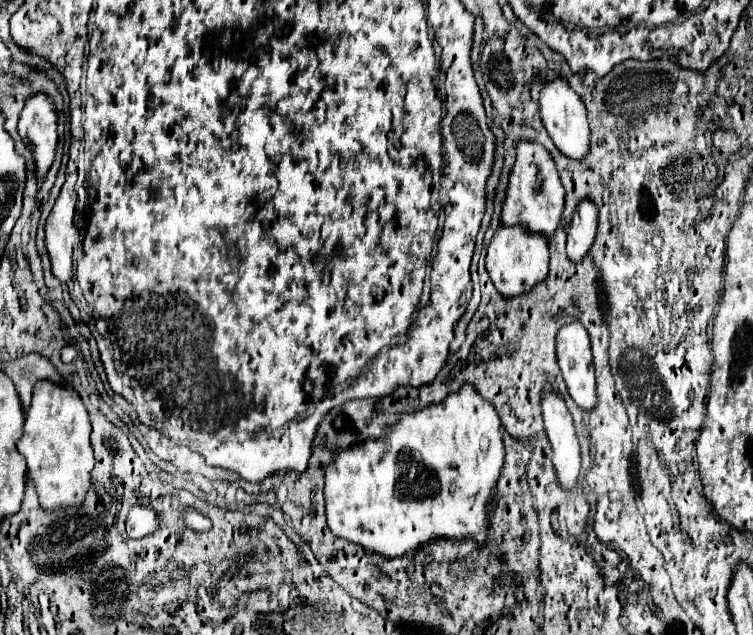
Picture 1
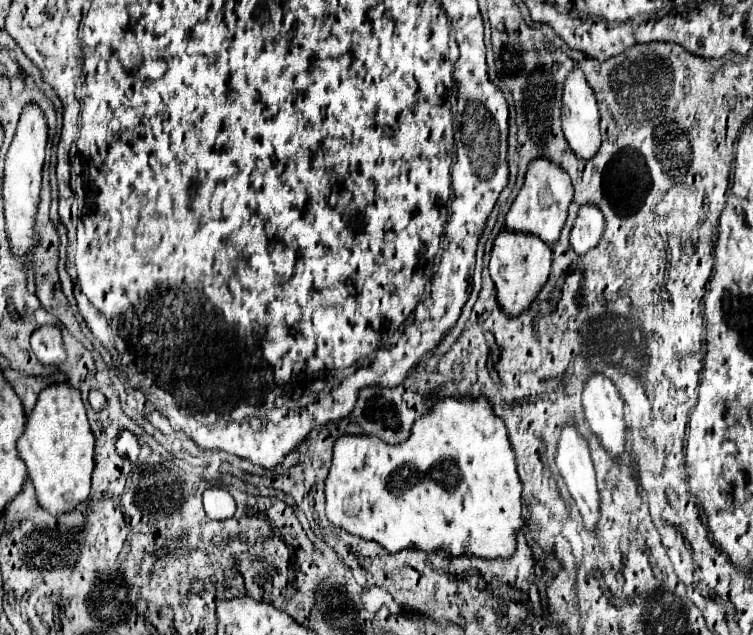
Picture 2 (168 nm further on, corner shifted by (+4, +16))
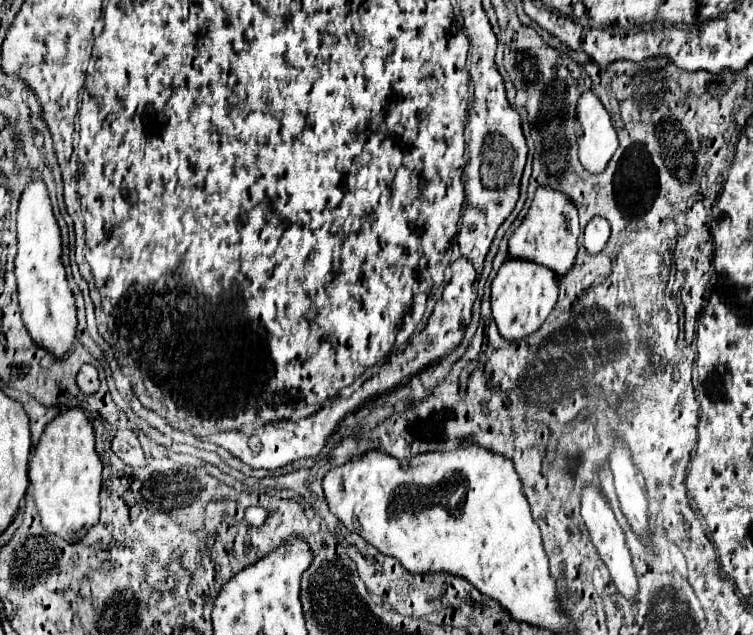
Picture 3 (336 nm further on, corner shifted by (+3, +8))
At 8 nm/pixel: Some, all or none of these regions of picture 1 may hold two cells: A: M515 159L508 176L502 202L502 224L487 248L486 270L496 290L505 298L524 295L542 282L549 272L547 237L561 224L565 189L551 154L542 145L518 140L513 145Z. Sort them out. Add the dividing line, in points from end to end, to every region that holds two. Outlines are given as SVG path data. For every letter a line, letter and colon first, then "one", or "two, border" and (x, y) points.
A: two, border (502, 223), (508, 225), (519, 223), (531, 231), (537, 231), (546, 237)

